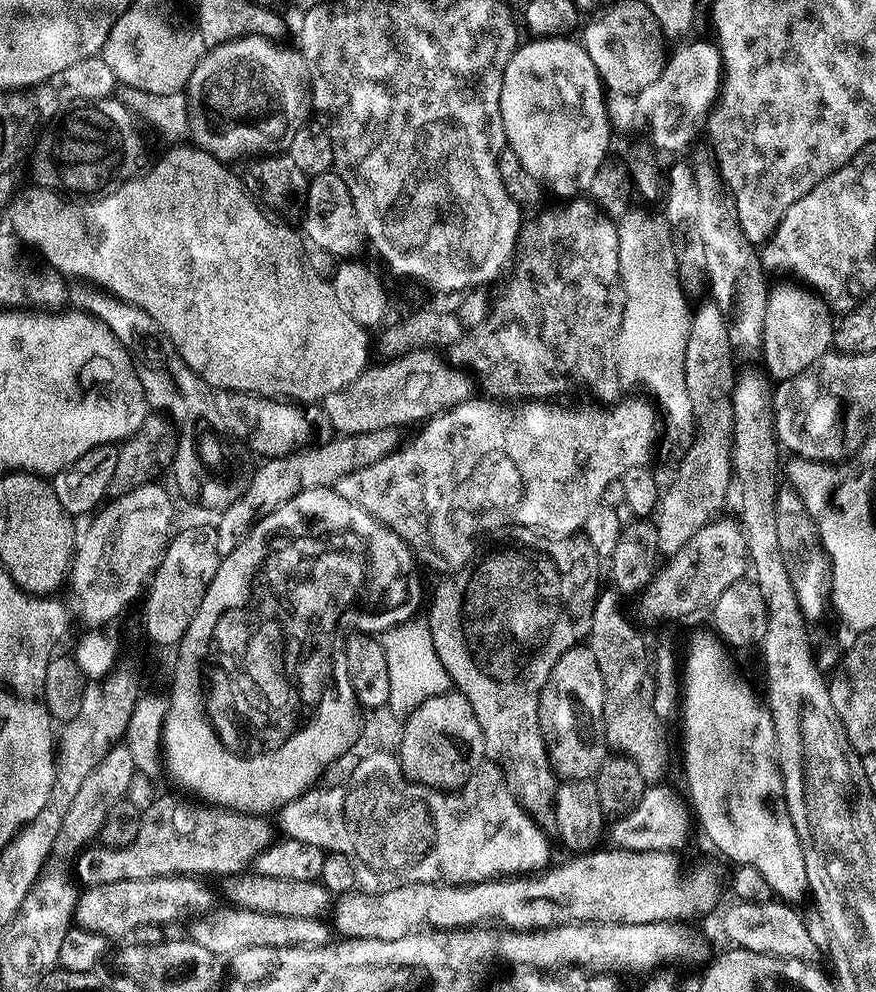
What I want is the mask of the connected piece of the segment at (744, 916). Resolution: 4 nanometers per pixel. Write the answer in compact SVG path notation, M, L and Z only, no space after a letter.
M773 898L761 904L732 902L720 920L720 928L724 931L727 942L733 948L745 948L754 954L777 956L787 960L815 961L818 949L810 938L810 930L806 930L803 919L789 903Z

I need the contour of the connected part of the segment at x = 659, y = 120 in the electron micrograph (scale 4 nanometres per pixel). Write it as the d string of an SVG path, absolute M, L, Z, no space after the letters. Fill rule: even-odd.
M708 39L696 40L693 44L684 44L676 53L669 55L664 64L664 70L652 85L642 93L632 95L631 93L611 93L606 100L608 117L611 127L615 131L626 131L636 125L648 124L650 134L649 141L653 149L664 152L680 152L692 144L696 135L701 135L705 127L708 113L712 111L719 95L722 83L722 65L720 63L720 52Z

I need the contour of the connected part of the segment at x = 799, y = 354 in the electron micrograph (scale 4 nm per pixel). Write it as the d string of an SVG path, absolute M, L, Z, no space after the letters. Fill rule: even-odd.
M788 283L792 284L780 284L769 294L768 305L765 306L764 312L762 311L762 327L758 333L760 356L764 359L763 371L776 382L783 382L802 374L802 370L806 370L818 360L813 293L799 283Z

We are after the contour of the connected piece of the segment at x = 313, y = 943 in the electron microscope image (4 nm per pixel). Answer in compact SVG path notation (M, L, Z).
M234 906L225 909L222 912L216 910L211 914L201 915L191 921L191 940L198 946L206 946L206 950L213 952L217 958L235 957L236 953L250 946L317 948L323 944L333 943L334 940L333 929L327 923L324 925L323 919L320 918L282 918L278 914L266 914Z

